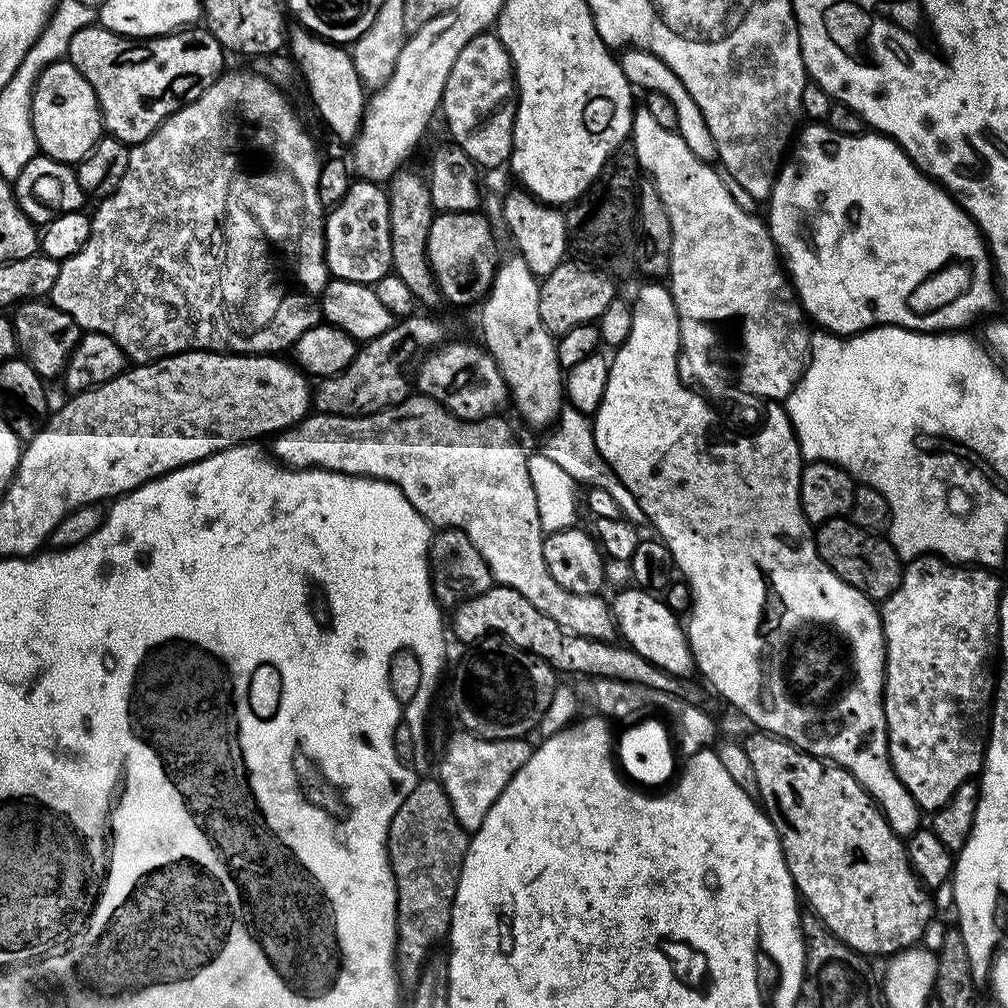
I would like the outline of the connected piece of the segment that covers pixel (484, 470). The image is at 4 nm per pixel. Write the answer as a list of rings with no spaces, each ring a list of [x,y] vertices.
[[[413,394],[393,408],[383,408],[369,416],[309,414],[271,441],[271,455],[290,468],[325,468],[331,472],[390,481],[402,490],[402,494],[406,494],[406,498],[410,498],[410,506],[414,506],[414,510],[418,510],[429,524],[437,529],[461,528],[466,538],[478,546],[478,554],[486,558],[486,566],[490,566],[496,584],[518,590],[522,598],[534,602],[546,618],[554,618],[554,622],[558,622],[566,632],[594,640],[615,641],[618,636],[616,620],[612,616],[611,603],[603,600],[603,595],[570,594],[570,590],[562,590],[562,586],[550,578],[550,570],[546,570],[542,554],[545,532],[539,522],[534,485],[527,469],[529,453],[524,452],[523,446],[512,437],[511,426],[500,419],[504,418],[499,415],[488,416],[484,420],[461,418],[447,412],[437,400]]]

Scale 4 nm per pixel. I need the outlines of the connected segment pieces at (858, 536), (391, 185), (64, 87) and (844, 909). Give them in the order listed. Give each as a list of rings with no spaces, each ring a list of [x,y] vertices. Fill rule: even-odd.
[[[842,516],[819,525],[815,529],[814,535],[816,549],[822,562],[826,562],[826,566],[830,566],[830,570],[834,570],[834,574],[838,574],[838,578],[842,578],[850,586],[866,593],[873,602],[882,602],[886,598],[890,598],[890,594],[894,594],[894,590],[898,590],[900,579],[904,573],[904,564],[902,557],[892,547],[891,539],[862,530],[862,526],[858,526],[852,519]]]
[[[400,170],[387,181],[386,191],[390,206],[390,250],[392,251],[392,272],[406,286],[410,286],[410,294],[421,305],[441,303],[440,289],[432,279],[432,271],[428,268],[428,239],[434,209],[427,179],[416,172]]]
[[[65,58],[56,60],[40,72],[32,91],[32,125],[37,149],[43,155],[76,166],[91,155],[105,131],[100,117],[98,98],[94,86]]]
[[[753,731],[742,745],[754,766],[759,803],[768,810],[776,808],[780,815],[780,844],[803,903],[812,907],[809,909],[842,943],[855,948],[865,958],[891,958],[905,948],[917,947],[932,920],[929,889],[921,884],[910,866],[905,841],[888,825],[888,819],[863,786],[845,768],[802,752],[769,732]]]

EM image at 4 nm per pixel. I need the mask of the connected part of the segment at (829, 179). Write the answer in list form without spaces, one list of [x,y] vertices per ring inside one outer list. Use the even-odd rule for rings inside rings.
[[[824,124],[807,126],[804,132],[802,130],[799,133],[797,146],[795,143],[774,182],[772,194],[766,201],[766,223],[783,267],[790,277],[790,283],[796,290],[796,298],[800,301],[805,317],[813,325],[821,324],[825,333],[845,338],[877,326],[908,328],[911,332],[954,332],[967,329],[971,320],[978,319],[983,312],[988,312],[995,306],[996,300],[998,301],[998,284],[994,279],[994,261],[984,235],[980,233],[980,227],[966,215],[950,193],[916,167],[916,163],[899,148],[895,140],[890,140],[883,134],[842,136]]]

